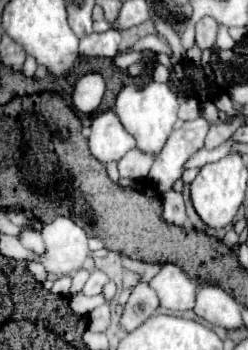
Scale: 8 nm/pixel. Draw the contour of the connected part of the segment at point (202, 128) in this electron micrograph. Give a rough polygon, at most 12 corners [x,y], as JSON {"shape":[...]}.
{"shape":[[186,122],[156,154],[148,178],[170,190],[184,164],[204,146],[210,124]]}

